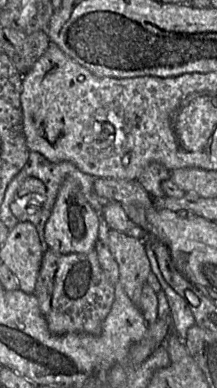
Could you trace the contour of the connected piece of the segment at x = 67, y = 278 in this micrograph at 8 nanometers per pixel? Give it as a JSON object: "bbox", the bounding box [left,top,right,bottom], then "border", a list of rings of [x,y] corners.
{"bbox":[34,249,115,335],"border":[[[45,249],[34,294],[53,334],[99,335],[115,298],[115,286],[104,273],[95,249],[70,254]]]}

